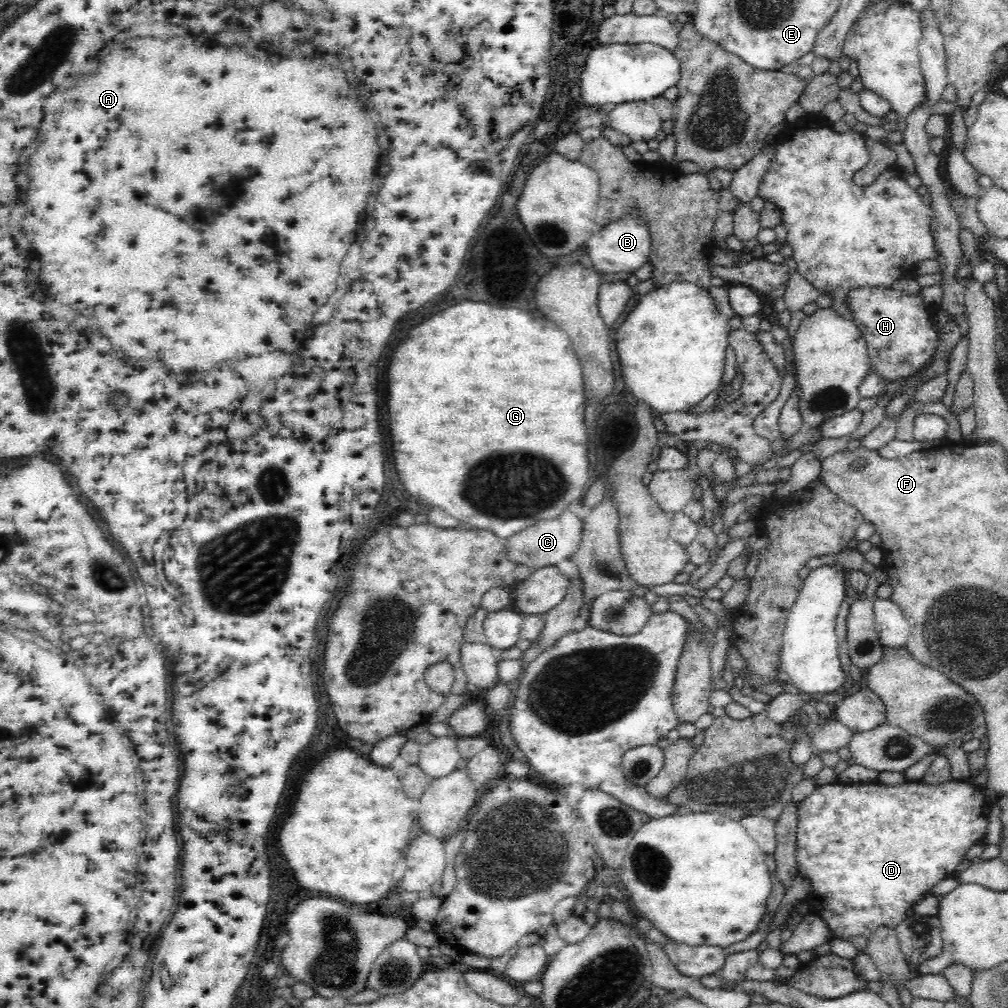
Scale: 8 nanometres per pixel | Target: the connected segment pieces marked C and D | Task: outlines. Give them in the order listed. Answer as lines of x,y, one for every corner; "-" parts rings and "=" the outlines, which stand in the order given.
567,508
556,518
538,521
536,524
508,537
506,550
510,560
518,565
525,564
532,571
535,571
543,566
555,566
558,562
568,559
578,550
581,538
582,520
579,520
579,516
574,515
=
906,780
905,782
893,785
881,782
872,783
840,783
833,782
818,785
812,794
796,805
796,873
801,878
806,878
811,883
811,887
803,899
808,904
808,912
822,918
828,930
834,935
836,940
847,940
856,936
866,936
870,938
878,927
898,926
900,922
906,920
912,913
913,906
931,889
944,878
951,877
957,872
958,866
963,862
968,850
978,843
985,842
987,836
988,814
990,812
990,799
984,793
984,787
976,786
970,780
956,780
941,782
940,785
929,785
923,780

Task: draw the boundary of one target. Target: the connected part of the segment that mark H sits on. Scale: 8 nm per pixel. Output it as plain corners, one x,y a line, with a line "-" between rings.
862,287
849,290
847,303
853,322
868,344
871,370
886,383
913,375
935,355
939,337
934,331
932,316
938,306
926,305
921,295
908,296
894,287

